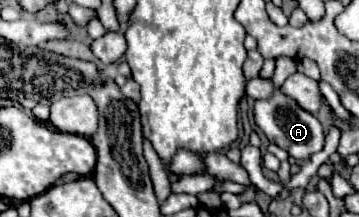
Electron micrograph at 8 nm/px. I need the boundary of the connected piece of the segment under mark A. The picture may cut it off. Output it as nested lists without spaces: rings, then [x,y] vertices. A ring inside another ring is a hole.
[[[278,58],[276,60],[276,70],[274,70],[274,92],[266,100],[256,100],[254,102],[254,120],[260,126],[260,130],[266,134],[266,138],[280,148],[284,148],[292,158],[296,160],[308,160],[314,152],[322,150],[324,146],[324,130],[320,122],[306,112],[304,108],[298,108],[290,96],[282,92],[282,82],[296,72],[296,62],[292,58]]]

